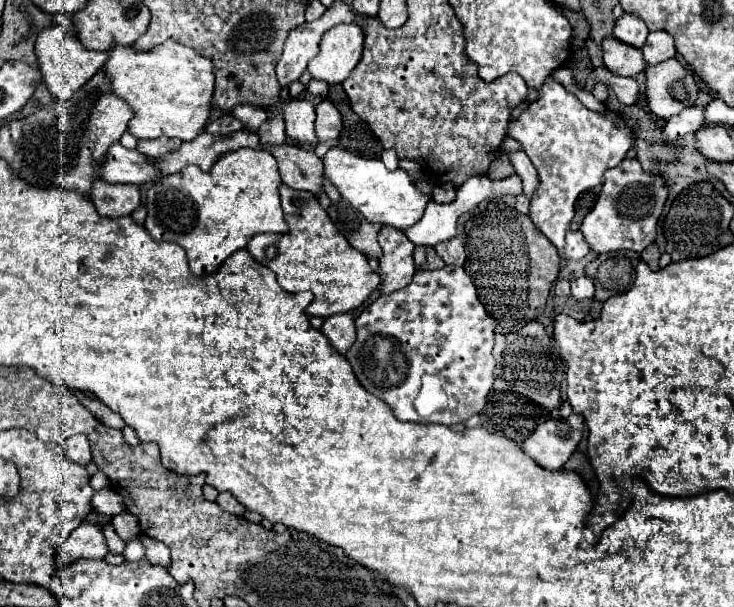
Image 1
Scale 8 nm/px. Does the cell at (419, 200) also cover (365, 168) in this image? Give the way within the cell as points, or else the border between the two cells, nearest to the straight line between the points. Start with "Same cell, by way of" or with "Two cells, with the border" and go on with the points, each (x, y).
Same cell, by way of (392, 184)

